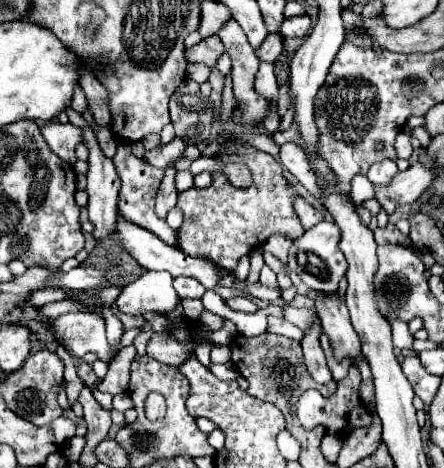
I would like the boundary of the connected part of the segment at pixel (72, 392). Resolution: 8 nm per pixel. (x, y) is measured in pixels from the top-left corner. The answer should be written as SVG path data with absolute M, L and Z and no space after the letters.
M59 345L57 347L57 355L61 357L61 361L65 363L65 381L67 381L67 397L69 397L69 407L73 409L73 403L77 401L77 397L79 397L79 393L81 393L81 389L85 387L83 385L83 381L79 379L79 375L77 375L77 367L75 367L75 359L71 357L71 353L63 347L63 345Z

